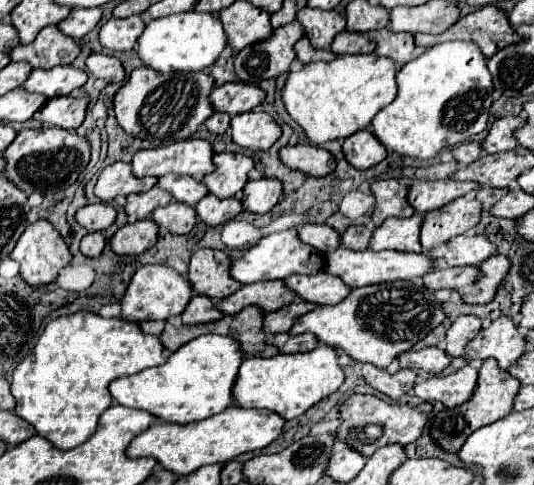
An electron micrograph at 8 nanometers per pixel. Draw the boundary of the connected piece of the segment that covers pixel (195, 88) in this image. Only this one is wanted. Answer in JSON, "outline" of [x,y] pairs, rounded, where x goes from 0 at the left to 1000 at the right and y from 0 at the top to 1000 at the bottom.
{"outline":[[[253,140],[234,177],[215,194],[215,239],[238,276],[279,289],[287,301],[354,289],[369,264],[403,231],[391,206],[395,186],[399,161],[384,148],[298,153],[283,140]]]}

